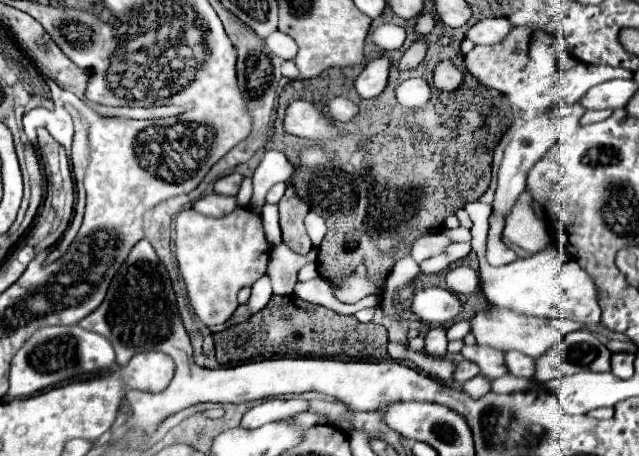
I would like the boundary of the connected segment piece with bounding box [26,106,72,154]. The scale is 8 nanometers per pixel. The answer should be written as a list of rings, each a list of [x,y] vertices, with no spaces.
[[[58,106],[54,110],[32,110],[32,116],[30,116],[30,124],[26,124],[26,132],[32,134],[32,130],[36,130],[38,126],[44,126],[56,142],[60,142],[66,152],[70,154],[70,144],[72,144],[72,118],[70,114]]]

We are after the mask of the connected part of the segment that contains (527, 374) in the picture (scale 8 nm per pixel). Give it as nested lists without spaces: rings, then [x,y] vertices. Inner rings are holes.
[[[506,352],[506,366],[510,374],[522,376],[522,378],[534,378],[536,364],[534,358],[522,354],[522,352]]]

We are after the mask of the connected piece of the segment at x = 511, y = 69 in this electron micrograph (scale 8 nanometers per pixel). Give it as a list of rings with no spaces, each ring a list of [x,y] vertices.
[[[518,26],[514,28],[506,40],[492,44],[492,46],[476,46],[472,52],[466,54],[466,68],[472,72],[472,76],[476,76],[484,86],[500,90],[504,94],[514,92],[516,88],[520,88],[520,80],[522,80],[522,70],[526,68],[526,64],[530,62],[528,58],[528,44],[530,44],[530,26]]]

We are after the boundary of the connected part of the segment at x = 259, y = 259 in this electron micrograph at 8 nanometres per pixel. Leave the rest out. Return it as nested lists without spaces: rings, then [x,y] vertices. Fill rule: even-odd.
[[[184,208],[176,218],[176,258],[186,282],[190,304],[206,326],[224,324],[238,308],[236,294],[242,286],[252,286],[268,266],[270,246],[262,220],[248,208],[236,208],[224,218],[198,214]]]

